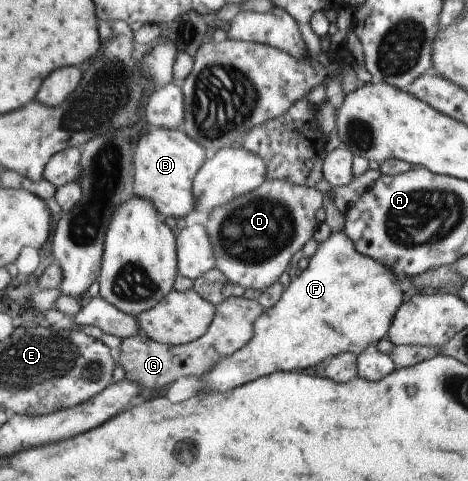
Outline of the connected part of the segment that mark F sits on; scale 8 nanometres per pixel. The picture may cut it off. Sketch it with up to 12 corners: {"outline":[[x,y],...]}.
{"outline":[[344,228],[205,390],[357,356],[405,300]]}

